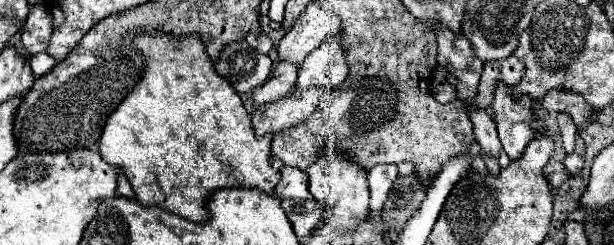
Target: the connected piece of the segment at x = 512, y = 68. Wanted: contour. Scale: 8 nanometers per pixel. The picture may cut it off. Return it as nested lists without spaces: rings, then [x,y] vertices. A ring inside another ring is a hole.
[[[514,56],[504,60],[492,60],[484,64],[484,72],[478,84],[478,92],[472,98],[472,106],[478,110],[484,110],[494,100],[494,90],[498,84],[506,84],[508,88],[516,86],[524,74],[522,60],[516,60]]]

